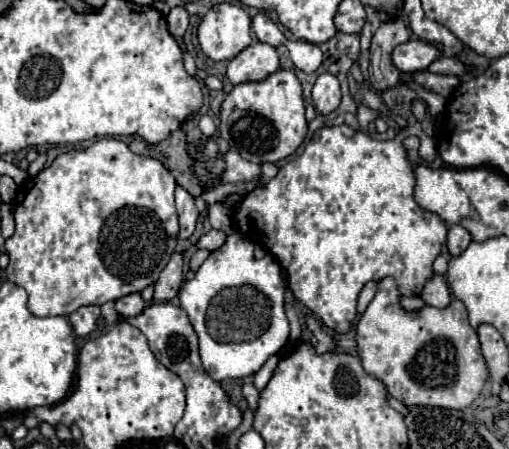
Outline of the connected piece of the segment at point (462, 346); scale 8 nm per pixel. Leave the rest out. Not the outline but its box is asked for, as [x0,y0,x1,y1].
[356,278,486,410]

